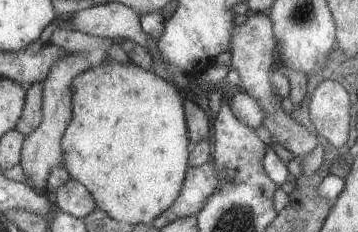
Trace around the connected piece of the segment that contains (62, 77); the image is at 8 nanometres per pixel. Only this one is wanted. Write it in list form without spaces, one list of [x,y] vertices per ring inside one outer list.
[[[68,52],[54,62],[54,66],[48,70],[48,76],[44,80],[44,120],[42,124],[26,136],[26,146],[22,152],[22,168],[30,176],[32,186],[46,188],[50,172],[54,172],[56,164],[64,164],[64,150],[62,150],[62,136],[66,136],[66,130],[70,128],[74,120],[74,82],[84,74],[98,68],[98,62],[92,62],[88,54],[84,52]]]

